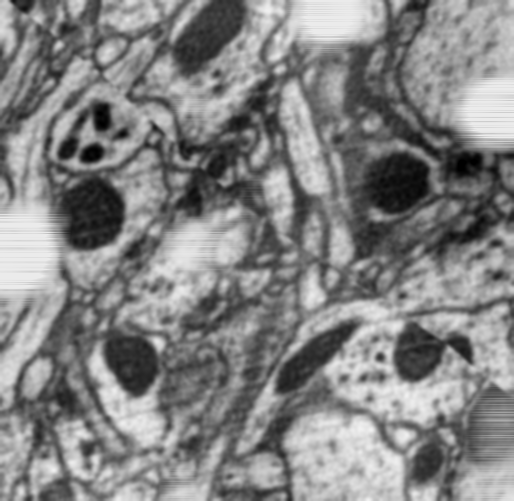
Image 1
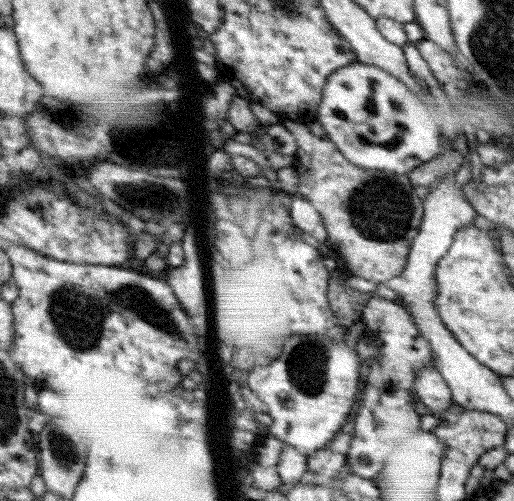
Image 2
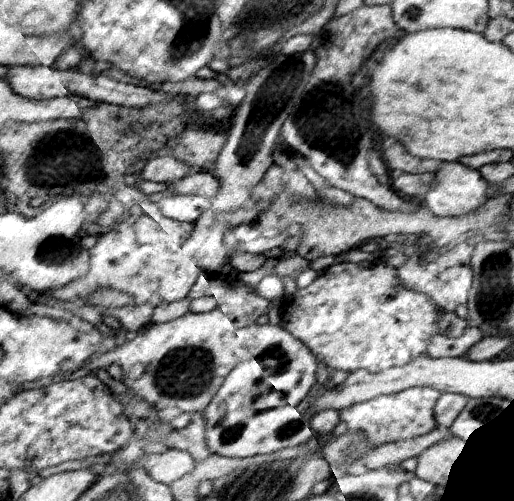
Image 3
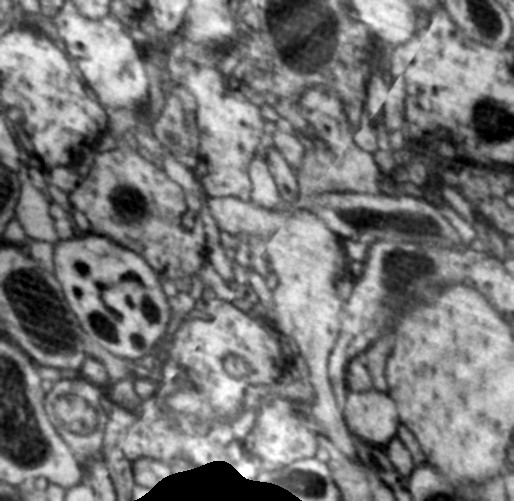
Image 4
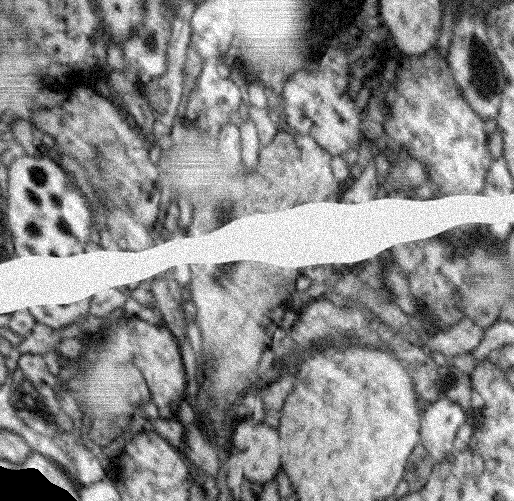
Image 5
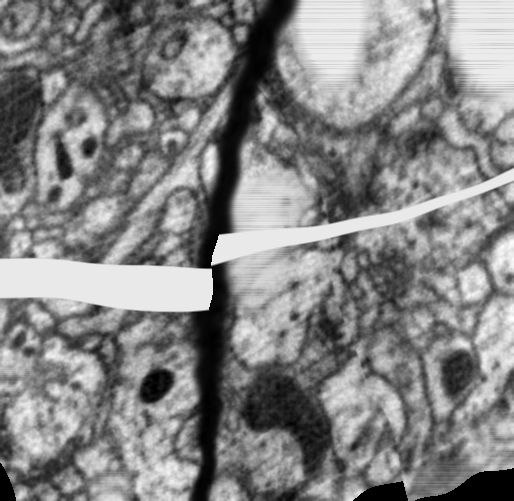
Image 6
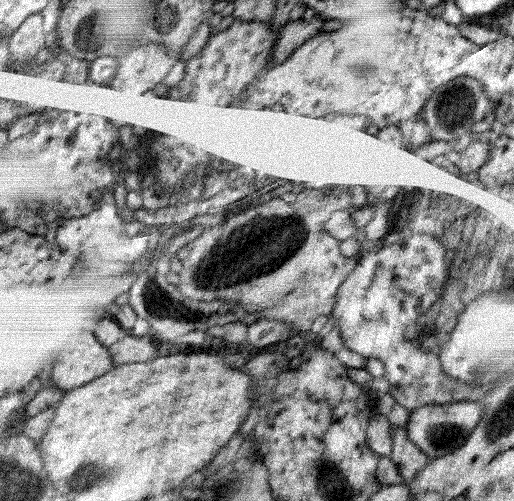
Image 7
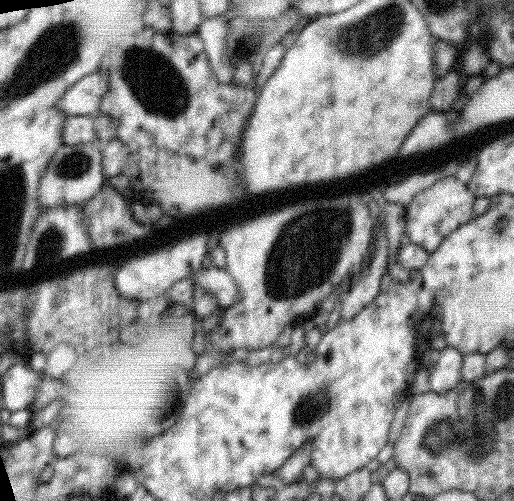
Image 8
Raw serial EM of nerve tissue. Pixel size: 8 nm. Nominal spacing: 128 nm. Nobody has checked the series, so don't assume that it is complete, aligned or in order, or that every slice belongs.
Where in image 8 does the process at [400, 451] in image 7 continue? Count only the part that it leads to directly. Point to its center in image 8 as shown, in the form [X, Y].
[77, 130]

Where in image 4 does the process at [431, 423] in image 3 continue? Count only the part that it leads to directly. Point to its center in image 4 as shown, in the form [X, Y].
[142, 431]

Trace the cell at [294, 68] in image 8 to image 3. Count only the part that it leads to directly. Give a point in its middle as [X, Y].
[444, 94]

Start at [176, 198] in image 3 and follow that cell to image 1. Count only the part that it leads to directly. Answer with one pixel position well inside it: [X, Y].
[233, 246]

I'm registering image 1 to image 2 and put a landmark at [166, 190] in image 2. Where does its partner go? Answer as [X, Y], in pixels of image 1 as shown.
[376, 238]

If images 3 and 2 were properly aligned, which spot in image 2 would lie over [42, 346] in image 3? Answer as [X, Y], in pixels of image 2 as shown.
[407, 356]

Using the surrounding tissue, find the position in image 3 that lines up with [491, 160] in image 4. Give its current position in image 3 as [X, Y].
[233, 0]

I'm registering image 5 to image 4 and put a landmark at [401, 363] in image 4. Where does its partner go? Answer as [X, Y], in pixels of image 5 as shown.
[297, 413]

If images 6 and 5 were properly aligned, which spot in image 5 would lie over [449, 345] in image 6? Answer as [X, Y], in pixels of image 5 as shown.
[473, 107]

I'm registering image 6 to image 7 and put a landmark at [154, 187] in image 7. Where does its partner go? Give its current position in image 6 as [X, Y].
[164, 149]

